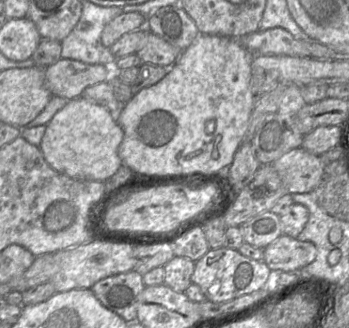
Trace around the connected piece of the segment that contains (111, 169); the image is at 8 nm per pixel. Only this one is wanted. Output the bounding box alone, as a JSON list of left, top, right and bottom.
[40,97,124,182]

